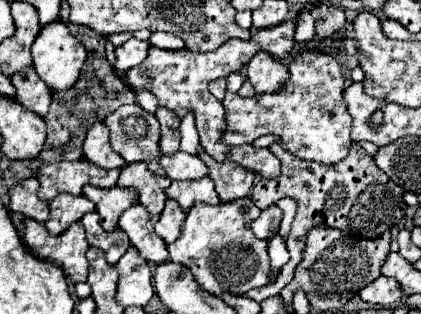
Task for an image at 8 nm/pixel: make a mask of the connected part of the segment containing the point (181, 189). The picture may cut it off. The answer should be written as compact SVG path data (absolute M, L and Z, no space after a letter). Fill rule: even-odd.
M208 176L200 180L188 180L188 182L172 182L166 190L168 198L174 198L184 212L192 208L192 204L204 202L204 204L220 204L220 198L214 190L214 184Z

